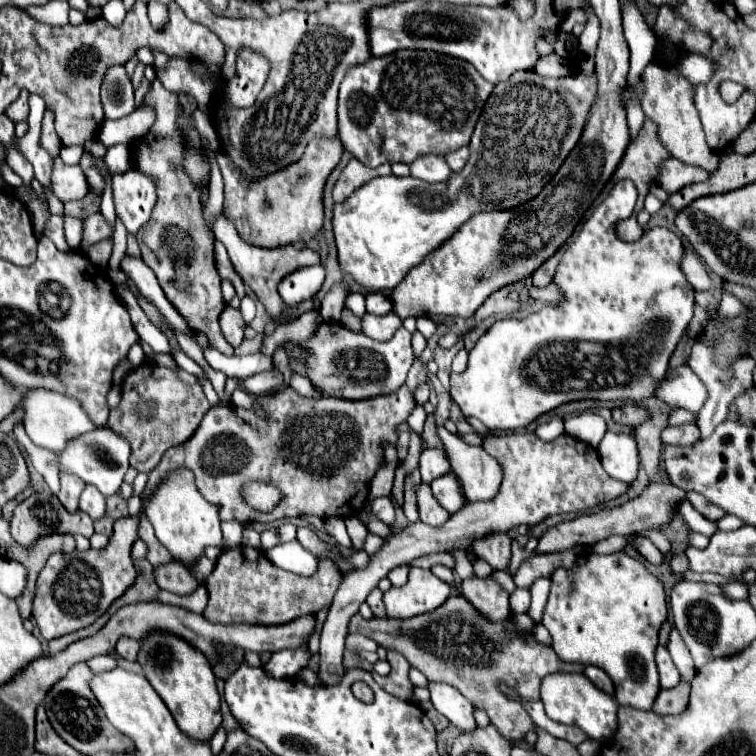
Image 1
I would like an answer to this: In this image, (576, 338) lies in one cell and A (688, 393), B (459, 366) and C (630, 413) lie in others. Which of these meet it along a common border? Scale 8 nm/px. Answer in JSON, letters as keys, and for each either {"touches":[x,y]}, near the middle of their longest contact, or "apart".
{"A":{"touches":[657,385]},"B":{"touches":[465,367]},"C":{"touches":[631,402]}}

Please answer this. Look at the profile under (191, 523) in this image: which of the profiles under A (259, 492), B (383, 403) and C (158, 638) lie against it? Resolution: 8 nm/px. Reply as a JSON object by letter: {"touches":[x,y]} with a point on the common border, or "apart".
{"A":"apart","B":{"touches":[195,486]},"C":"apart"}

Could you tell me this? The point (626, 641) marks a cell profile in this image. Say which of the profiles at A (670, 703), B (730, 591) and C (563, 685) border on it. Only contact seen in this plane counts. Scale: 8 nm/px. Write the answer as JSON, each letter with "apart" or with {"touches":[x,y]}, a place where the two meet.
{"A":{"touches":[656,698]},"B":"apart","C":{"touches":[616,700]}}

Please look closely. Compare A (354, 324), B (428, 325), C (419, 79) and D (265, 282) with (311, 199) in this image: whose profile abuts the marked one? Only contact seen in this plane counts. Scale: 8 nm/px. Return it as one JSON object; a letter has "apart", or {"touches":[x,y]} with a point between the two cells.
{"A":"apart","B":"apart","C":{"touches":[341,142]},"D":{"touches":[246,240]}}

